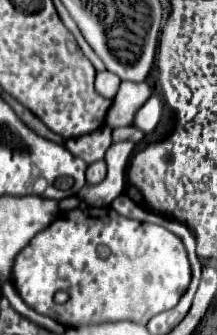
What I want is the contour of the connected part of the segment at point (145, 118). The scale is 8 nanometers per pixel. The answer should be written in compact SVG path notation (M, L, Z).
M152 95L152 97L148 99L148 103L138 111L138 115L136 115L136 127L142 129L144 133L154 131L154 127L156 127L158 121L160 121L162 107L164 107L162 97L160 97L160 95Z

